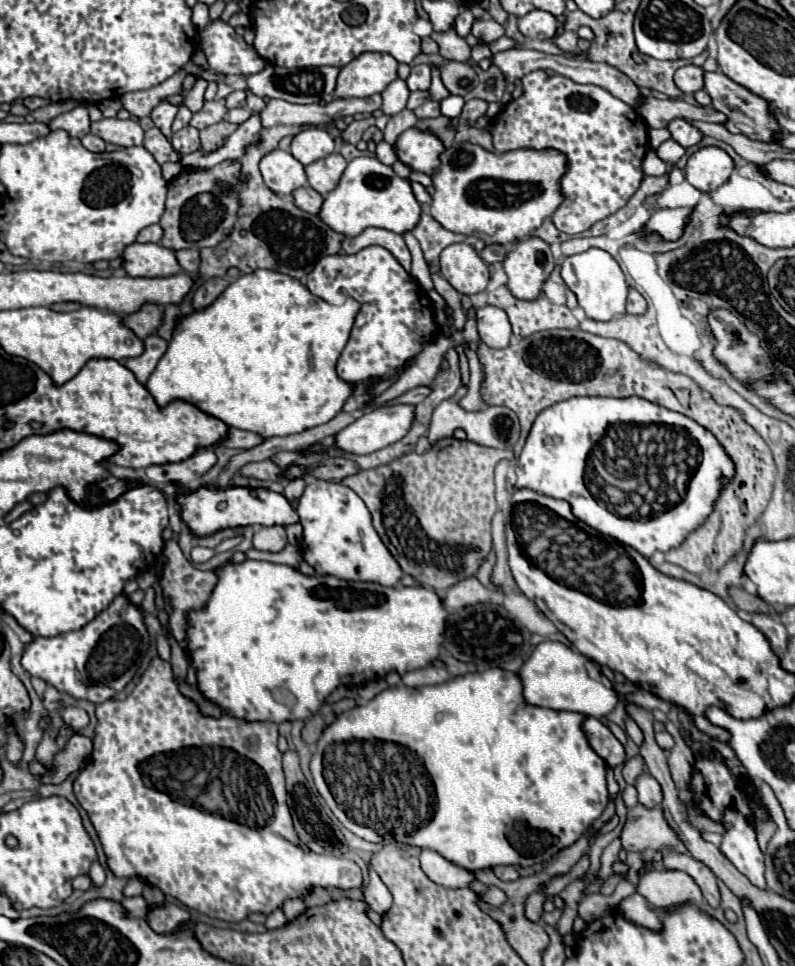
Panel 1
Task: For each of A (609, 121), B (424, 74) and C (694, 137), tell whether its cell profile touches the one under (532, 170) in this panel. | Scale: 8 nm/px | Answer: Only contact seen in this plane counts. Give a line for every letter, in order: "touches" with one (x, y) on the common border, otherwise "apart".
A: touches (542, 151)
B: apart
C: apart

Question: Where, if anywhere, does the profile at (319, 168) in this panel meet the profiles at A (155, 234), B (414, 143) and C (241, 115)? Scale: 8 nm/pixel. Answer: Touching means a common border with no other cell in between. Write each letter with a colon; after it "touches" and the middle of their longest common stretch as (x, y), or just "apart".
A: apart
B: apart
C: apart

